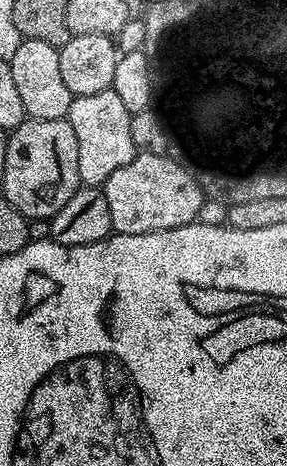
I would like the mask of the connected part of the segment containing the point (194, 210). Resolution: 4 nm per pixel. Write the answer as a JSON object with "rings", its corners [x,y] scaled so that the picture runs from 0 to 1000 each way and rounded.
{"rings":[[[474,328],[467,343],[436,352],[436,361],[408,361],[394,378],[362,391],[359,418],[380,442],[387,491],[404,502],[502,502],[523,494],[599,494],[620,485],[659,485],[693,466],[693,448],[714,429],[704,399],[666,376],[645,354],[620,356],[582,330]]]}

